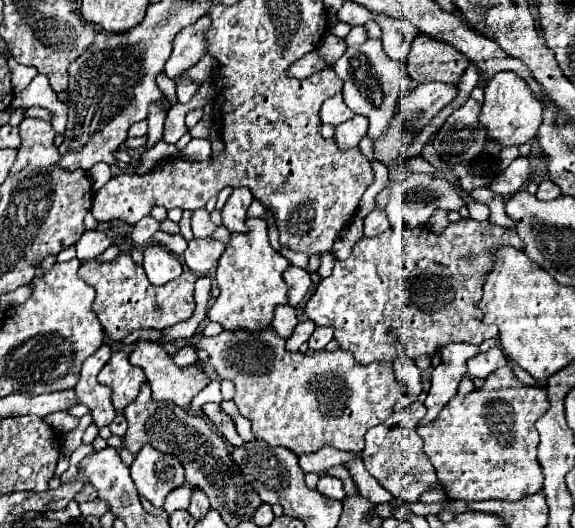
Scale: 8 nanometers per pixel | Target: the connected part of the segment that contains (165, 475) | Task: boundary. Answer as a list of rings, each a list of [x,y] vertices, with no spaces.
[[[150,445],[142,447],[130,471],[138,493],[154,507],[162,507],[162,499],[184,483],[182,463],[174,455],[162,453]]]

